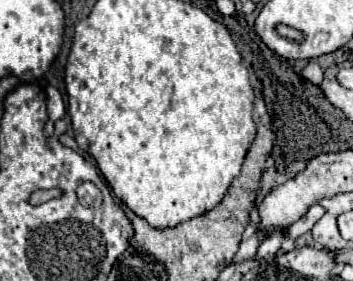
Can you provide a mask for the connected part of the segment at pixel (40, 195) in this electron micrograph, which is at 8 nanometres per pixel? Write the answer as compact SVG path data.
M53 188L50 190L38 190L30 195L29 203L33 206L36 206L48 200L58 198L61 195L62 195L62 191L58 190L58 188Z

